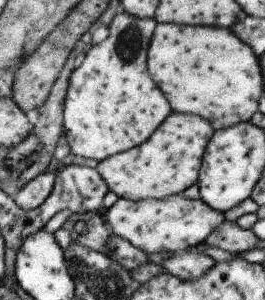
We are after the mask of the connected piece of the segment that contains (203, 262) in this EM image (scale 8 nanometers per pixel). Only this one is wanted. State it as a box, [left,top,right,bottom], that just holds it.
[161,248,214,282]

